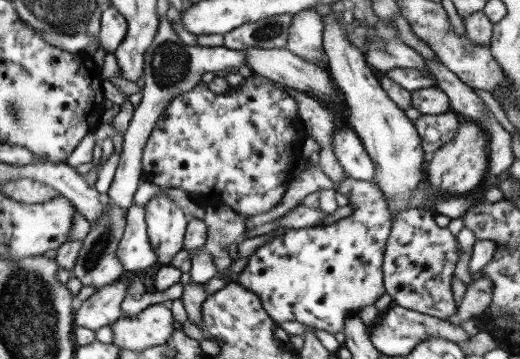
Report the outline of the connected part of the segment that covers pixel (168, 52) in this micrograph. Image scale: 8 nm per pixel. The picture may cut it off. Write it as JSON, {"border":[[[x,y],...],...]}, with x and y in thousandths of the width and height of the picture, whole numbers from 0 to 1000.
{"border":[[[319,47],[310,50],[302,92],[290,125],[277,142],[279,240],[273,248],[275,276],[258,301],[258,323],[240,365],[237,421],[213,507],[202,557],[217,565],[221,577],[248,582],[256,560],[256,543],[269,513],[273,471],[273,429],[290,379],[294,357],[306,334],[306,323],[317,312],[321,292],[337,270],[367,253],[375,237],[387,231],[388,214],[398,201],[458,198],[460,187],[473,181],[473,148],[463,139],[435,134],[433,128],[392,131],[360,125],[346,114],[338,86],[333,86],[331,64]]]}

